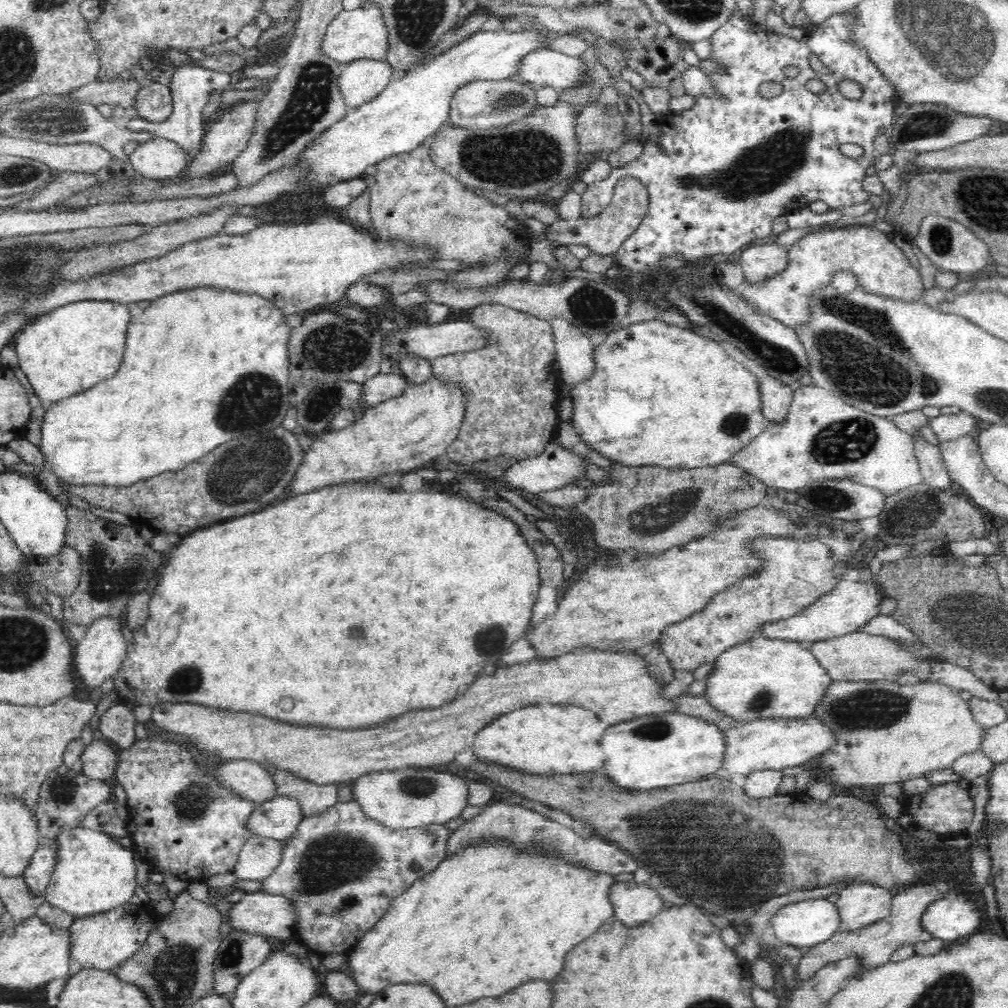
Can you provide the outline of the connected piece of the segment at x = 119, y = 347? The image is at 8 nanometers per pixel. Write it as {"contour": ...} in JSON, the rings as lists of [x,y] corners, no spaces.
{"contour":[[[86,300],[58,307],[49,315],[26,324],[15,341],[15,352],[19,367],[26,374],[35,394],[44,405],[61,403],[66,398],[78,396],[98,382],[114,376],[122,364],[126,336],[131,323],[132,314],[127,305],[110,301]]]}

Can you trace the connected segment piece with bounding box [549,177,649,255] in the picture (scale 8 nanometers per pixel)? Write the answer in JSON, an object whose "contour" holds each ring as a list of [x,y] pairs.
{"contour":[[[634,177],[621,178],[614,189],[611,203],[598,212],[597,215],[581,215],[575,219],[562,219],[549,225],[551,228],[552,241],[557,246],[567,246],[569,244],[583,244],[595,254],[608,255],[616,253],[621,244],[630,237],[638,228],[649,203],[646,187]]]}

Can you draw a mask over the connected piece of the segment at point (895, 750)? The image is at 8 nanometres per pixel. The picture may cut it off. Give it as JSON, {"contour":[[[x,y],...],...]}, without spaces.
{"contour":[[[835,681],[826,694],[825,702],[814,713],[821,716],[838,735],[837,746],[818,759],[822,762],[822,768],[836,783],[845,787],[861,786],[867,791],[881,785],[889,787],[898,779],[917,778],[932,770],[950,768],[962,756],[976,754],[990,732],[990,727],[976,719],[973,706],[964,701],[959,692],[931,682],[902,686],[889,682],[864,684]]]}

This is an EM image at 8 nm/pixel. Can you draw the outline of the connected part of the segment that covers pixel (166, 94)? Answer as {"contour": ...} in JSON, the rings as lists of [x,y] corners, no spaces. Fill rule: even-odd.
{"contour":[[[150,84],[136,92],[128,112],[132,110],[132,118],[140,118],[145,123],[160,124],[160,122],[168,120],[171,115],[171,98],[168,86]]]}

